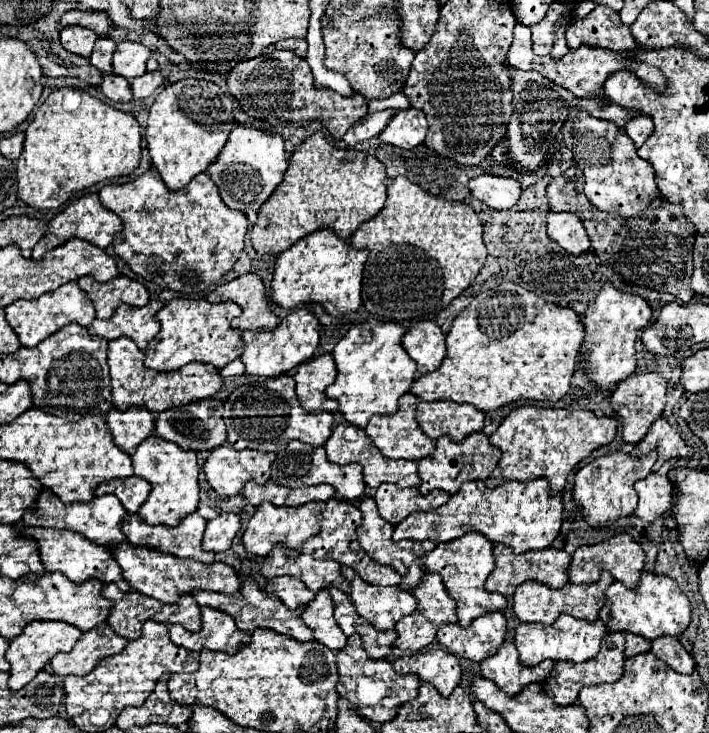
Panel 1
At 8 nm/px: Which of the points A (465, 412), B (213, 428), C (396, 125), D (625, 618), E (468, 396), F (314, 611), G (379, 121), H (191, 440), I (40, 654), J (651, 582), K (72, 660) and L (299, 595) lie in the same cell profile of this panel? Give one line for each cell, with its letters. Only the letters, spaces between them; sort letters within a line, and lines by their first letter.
A
B H
C
D J
E
F
G
I
K
L

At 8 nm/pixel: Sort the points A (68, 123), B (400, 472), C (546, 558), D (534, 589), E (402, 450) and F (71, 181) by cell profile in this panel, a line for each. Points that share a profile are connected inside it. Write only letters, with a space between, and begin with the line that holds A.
A F
B
C
D
E

